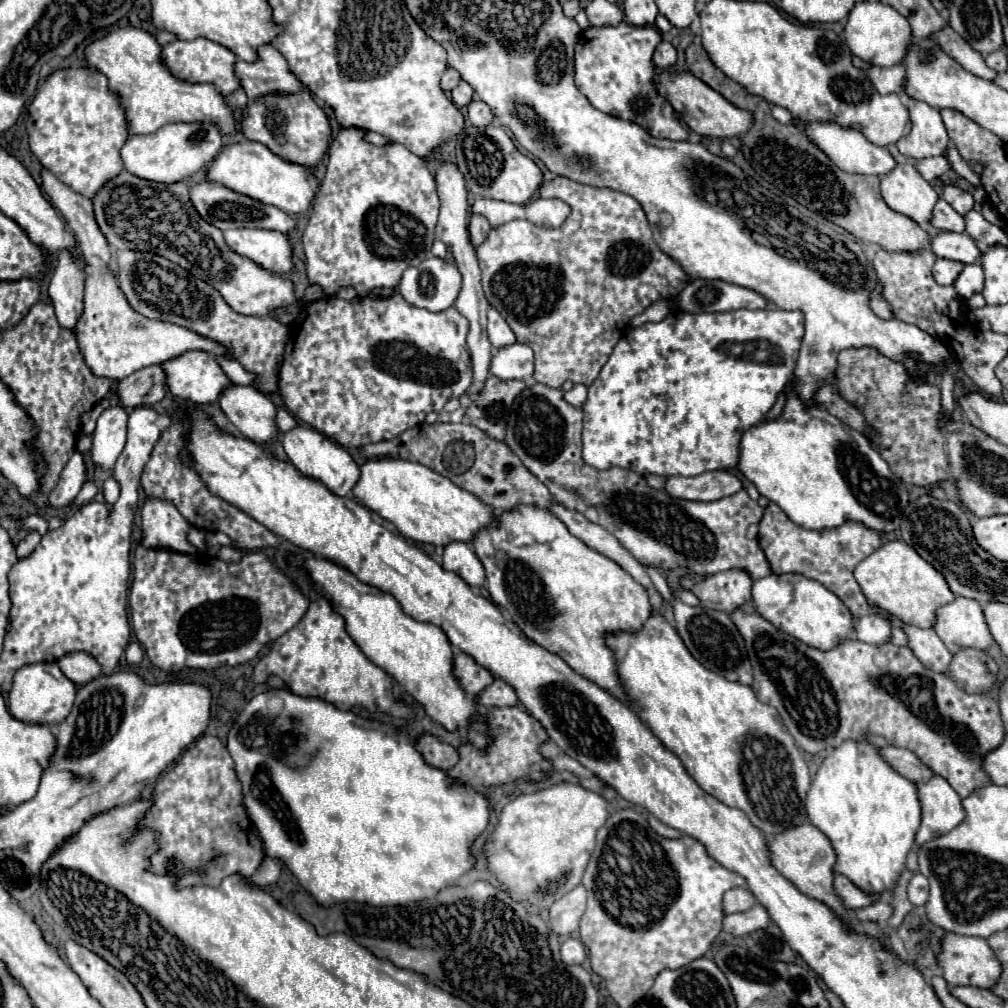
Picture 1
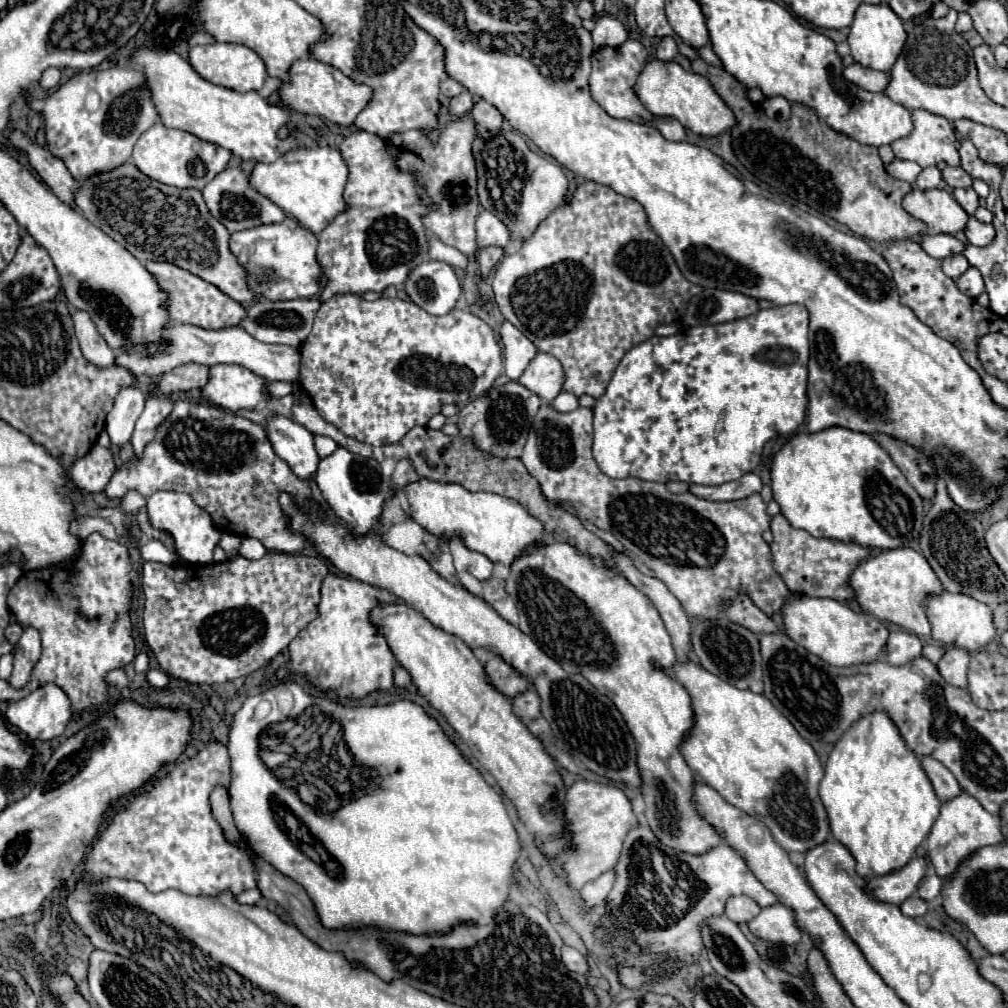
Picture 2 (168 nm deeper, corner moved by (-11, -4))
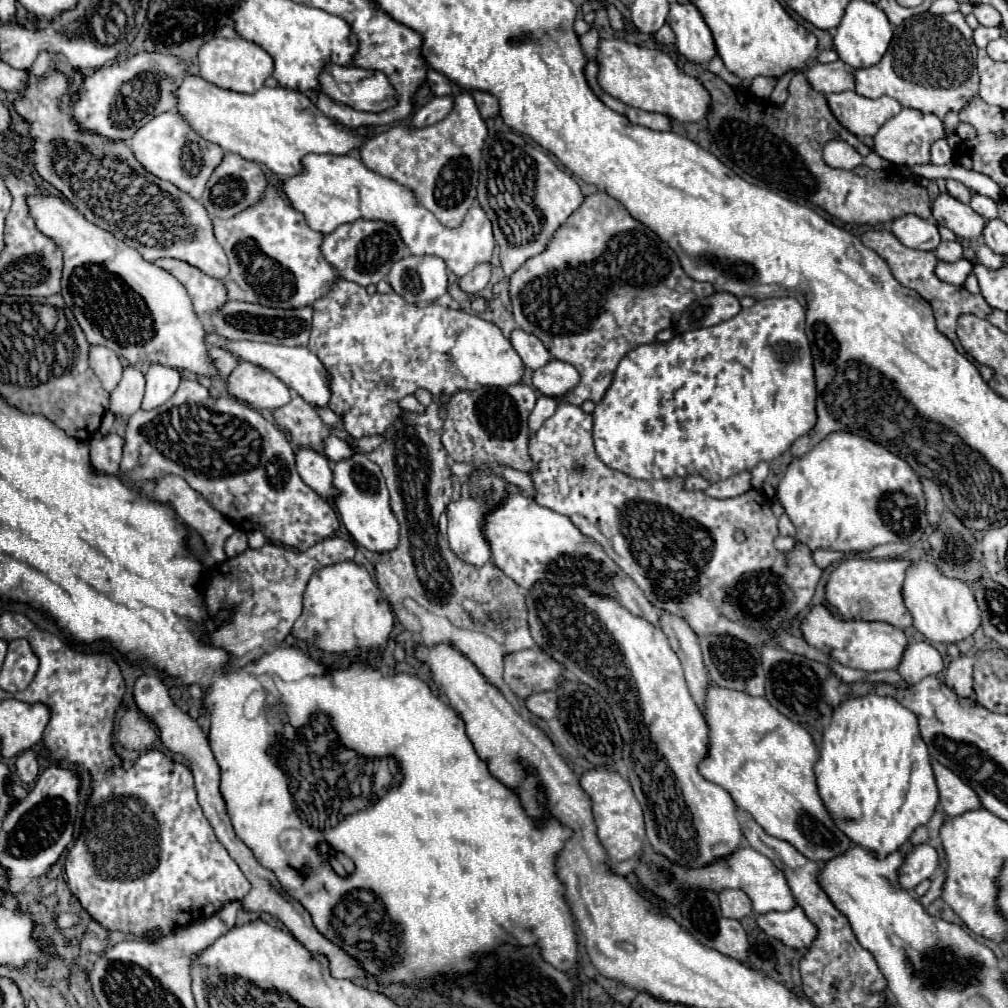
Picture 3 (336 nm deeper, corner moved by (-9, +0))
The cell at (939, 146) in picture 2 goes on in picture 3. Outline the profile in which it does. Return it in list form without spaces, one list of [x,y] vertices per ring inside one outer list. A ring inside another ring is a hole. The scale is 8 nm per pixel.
[[[901,109],[895,117],[891,117],[873,137],[875,145],[873,145],[873,151],[895,163],[895,165],[927,165],[929,163],[929,147],[933,141],[945,137],[945,131],[943,131],[943,123],[939,117],[935,117],[933,113],[921,113],[921,111],[915,111],[915,109]]]

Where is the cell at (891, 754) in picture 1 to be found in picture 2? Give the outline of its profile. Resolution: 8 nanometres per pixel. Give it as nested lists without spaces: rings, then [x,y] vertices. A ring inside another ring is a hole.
[[[921,757],[921,767],[927,773],[927,777],[929,777],[929,781],[931,781],[931,785],[933,785],[933,789],[941,801],[951,799],[961,791],[953,773],[947,767],[943,767],[937,759]]]

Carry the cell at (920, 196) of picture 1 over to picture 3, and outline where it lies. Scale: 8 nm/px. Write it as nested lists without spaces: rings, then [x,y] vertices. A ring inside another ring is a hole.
[[[949,193],[933,201],[933,217],[937,223],[951,229],[959,239],[977,239],[983,235],[987,219],[975,213],[969,205],[957,201]]]

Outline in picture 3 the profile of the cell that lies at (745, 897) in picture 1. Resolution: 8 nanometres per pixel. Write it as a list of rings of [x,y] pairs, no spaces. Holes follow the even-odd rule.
[[[723,889],[719,893],[719,901],[721,901],[721,913],[729,919],[743,919],[753,911],[749,897],[741,889]]]

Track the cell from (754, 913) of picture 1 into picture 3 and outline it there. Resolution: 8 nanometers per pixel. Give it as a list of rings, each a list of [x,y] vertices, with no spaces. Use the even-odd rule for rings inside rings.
[[[801,907],[785,913],[773,911],[759,915],[757,923],[769,937],[777,937],[793,949],[809,949],[817,937],[817,927],[807,919]]]

